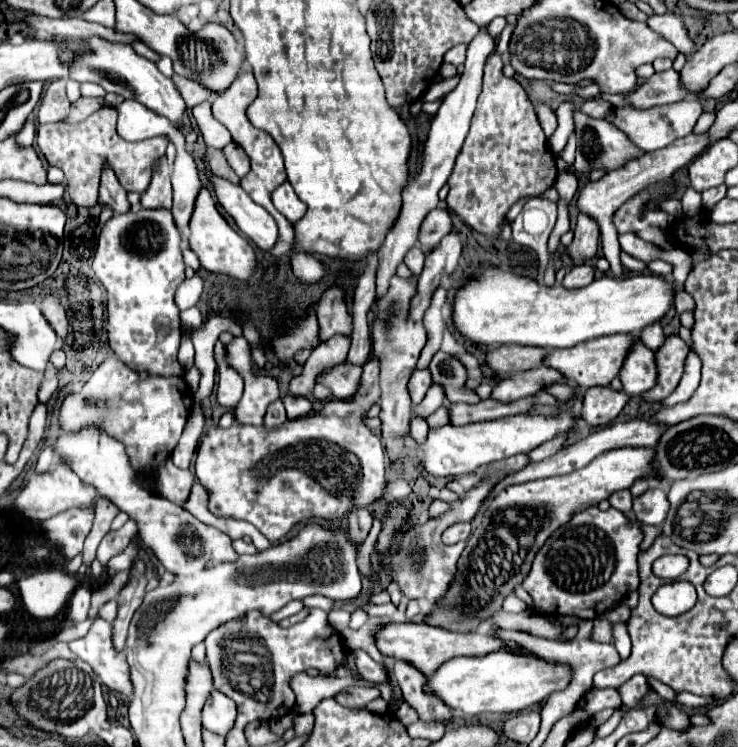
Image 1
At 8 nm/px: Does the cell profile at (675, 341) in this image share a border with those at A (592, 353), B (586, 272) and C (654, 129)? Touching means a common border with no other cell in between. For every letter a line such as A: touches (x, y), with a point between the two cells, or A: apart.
A: apart
B: apart
C: apart

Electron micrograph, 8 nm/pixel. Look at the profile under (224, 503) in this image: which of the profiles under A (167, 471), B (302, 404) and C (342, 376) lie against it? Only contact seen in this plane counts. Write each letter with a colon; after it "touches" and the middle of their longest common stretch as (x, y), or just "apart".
A: touches (194, 473)
B: touches (298, 416)
C: touches (355, 390)

